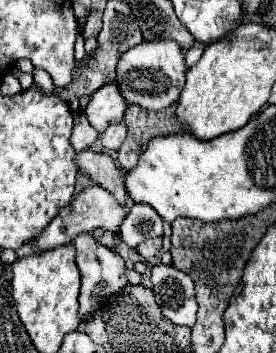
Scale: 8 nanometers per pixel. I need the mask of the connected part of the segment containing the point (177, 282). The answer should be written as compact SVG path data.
M155 265L151 269L155 301L161 307L163 315L175 325L195 325L197 301L193 279L187 273L181 273L173 265Z

